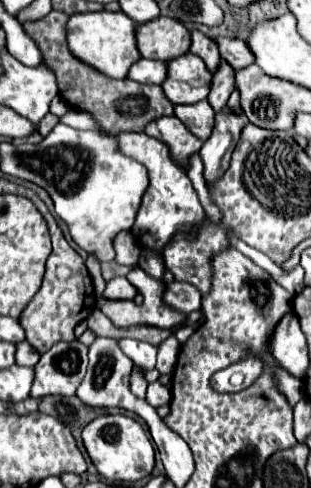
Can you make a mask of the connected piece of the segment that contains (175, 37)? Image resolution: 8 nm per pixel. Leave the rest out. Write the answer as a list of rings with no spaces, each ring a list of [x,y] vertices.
[[[158,17],[136,25],[136,47],[144,59],[172,61],[190,49],[188,29],[172,17]]]

